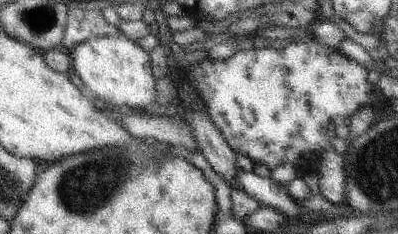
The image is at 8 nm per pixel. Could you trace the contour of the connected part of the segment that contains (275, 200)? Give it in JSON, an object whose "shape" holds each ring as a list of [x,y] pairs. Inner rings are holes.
{"shape":[[[240,168],[236,175],[236,183],[262,206],[278,209],[282,214],[293,218],[300,218],[301,210],[289,195],[285,186],[281,186],[271,177],[260,177],[255,173],[246,173]]]}

